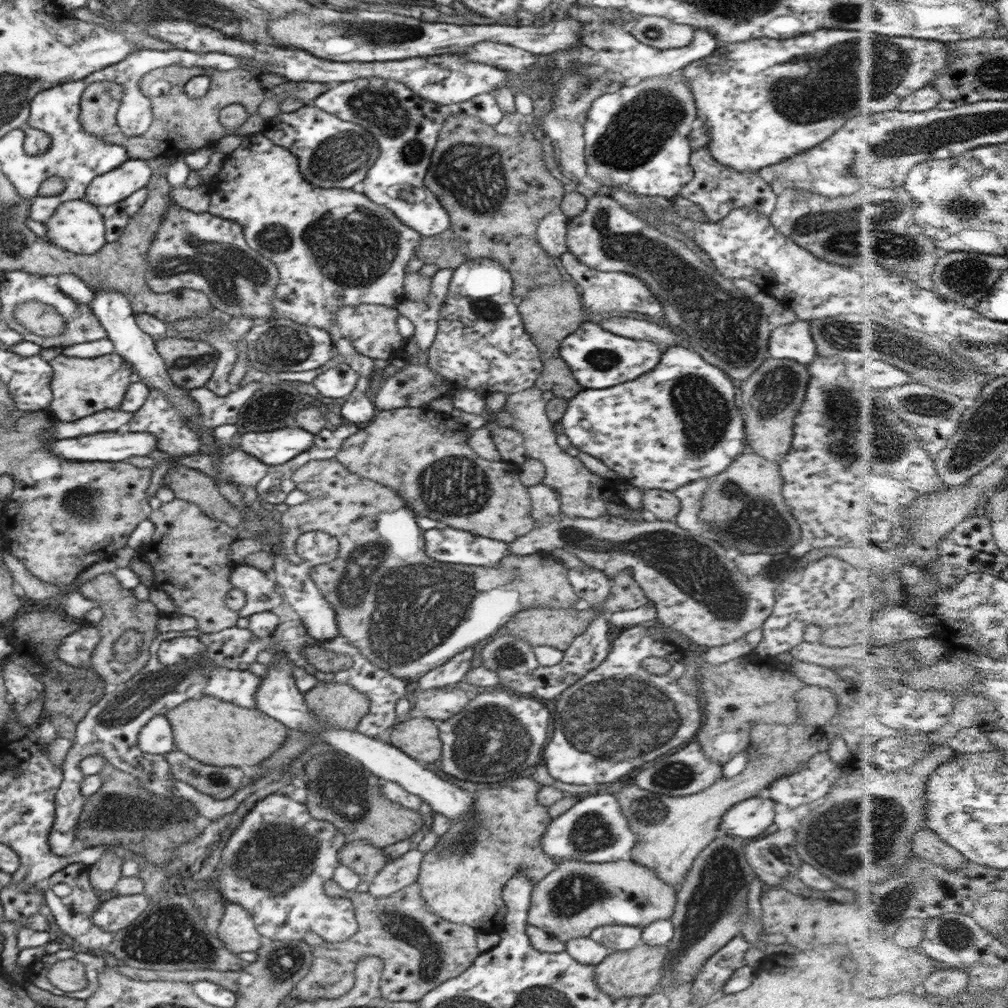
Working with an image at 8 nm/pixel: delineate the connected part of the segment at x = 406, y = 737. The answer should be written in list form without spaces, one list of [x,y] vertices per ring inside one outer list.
[[[420,714],[391,727],[388,743],[421,764],[430,764],[440,758],[442,747],[438,722]]]

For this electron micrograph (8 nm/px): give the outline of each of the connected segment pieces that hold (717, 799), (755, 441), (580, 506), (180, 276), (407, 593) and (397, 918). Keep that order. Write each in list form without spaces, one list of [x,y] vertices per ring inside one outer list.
[[[756,722],[749,731],[748,747],[752,746],[758,757],[747,761],[743,770],[731,778],[721,776],[707,788],[687,796],[656,796],[637,786],[625,786],[619,792],[611,792],[631,832],[638,836],[628,859],[643,868],[649,868],[659,882],[677,889],[693,860],[715,838],[713,832],[729,807],[759,794],[759,789],[768,788],[769,784],[784,774],[793,774],[813,754],[827,751],[831,743],[823,729],[812,729],[798,722],[789,725]]]
[[[765,359],[747,380],[743,380],[739,391],[741,393],[741,415],[743,417],[743,433],[745,444],[752,453],[771,462],[779,462],[791,448],[793,418],[797,415],[803,403],[809,373],[806,364],[791,359]]]
[[[535,386],[515,392],[506,396],[503,408],[515,417],[515,422],[510,428],[525,438],[526,457],[538,460],[544,466],[545,475],[541,483],[553,487],[558,492],[560,513],[571,518],[587,520],[595,520],[601,516],[623,517],[623,512],[627,513],[628,505],[619,500],[615,484],[611,484],[611,480],[603,480],[603,476],[591,473],[579,459],[568,456],[559,448],[557,437],[552,432],[552,424],[545,415],[546,402],[542,400],[541,395],[542,391]]]
[[[173,198],[166,206],[161,222],[154,232],[154,237],[149,243],[146,252],[146,265],[144,266],[144,281],[151,292],[158,294],[169,293],[175,289],[191,289],[207,295],[209,304],[213,310],[221,314],[236,317],[247,315],[255,322],[262,322],[275,318],[272,314],[271,301],[275,286],[279,282],[275,265],[255,252],[244,241],[240,226],[232,220],[223,220],[213,216],[207,211],[196,213],[179,206]]]
[[[335,459],[306,462],[292,474],[292,481],[295,489],[308,494],[308,499],[303,504],[288,507],[282,514],[276,514],[280,552],[291,563],[299,564],[302,561],[295,552],[295,539],[301,533],[318,530],[337,539],[337,556],[331,562],[308,566],[308,575],[336,613],[338,634],[359,650],[369,663],[404,681],[413,682],[428,670],[447,663],[464,648],[470,648],[479,639],[491,636],[510,616],[527,608],[582,606],[603,611],[603,616],[608,620],[610,613],[631,610],[648,601],[628,570],[621,570],[612,576],[606,599],[594,607],[593,604],[580,602],[567,580],[563,564],[537,553],[523,556],[509,554],[495,566],[483,567],[434,561],[425,554],[423,531],[417,527],[416,516],[404,499],[382,484],[349,472]]]
[[[327,880],[324,894],[351,902],[357,931],[347,940],[334,943],[323,941],[310,947],[313,960],[308,973],[295,984],[292,1001],[344,996],[354,986],[356,964],[366,956],[377,956],[382,960],[378,980],[380,997],[388,1002],[418,1002],[429,990],[463,972],[480,954],[476,947],[479,931],[441,920],[427,912],[416,882],[389,898],[377,899],[367,893],[342,890],[332,880]]]

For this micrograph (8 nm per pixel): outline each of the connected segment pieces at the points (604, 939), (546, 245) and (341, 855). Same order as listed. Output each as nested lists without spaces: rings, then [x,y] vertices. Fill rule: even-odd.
[[[604,925],[595,928],[588,937],[611,951],[627,950],[641,943],[642,928],[628,925]]]
[[[562,212],[546,214],[536,226],[540,247],[551,257],[566,251],[566,228],[569,218]]]
[[[352,840],[338,850],[337,862],[355,872],[361,882],[370,883],[387,862],[383,851],[366,840]]]

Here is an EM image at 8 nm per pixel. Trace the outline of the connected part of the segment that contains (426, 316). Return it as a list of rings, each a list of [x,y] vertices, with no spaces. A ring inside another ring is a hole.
[[[438,269],[430,278],[430,289],[422,301],[411,301],[403,298],[399,301],[398,314],[408,318],[413,326],[412,339],[415,340],[420,352],[425,352],[432,343],[437,330],[438,312],[447,292],[452,269]]]

